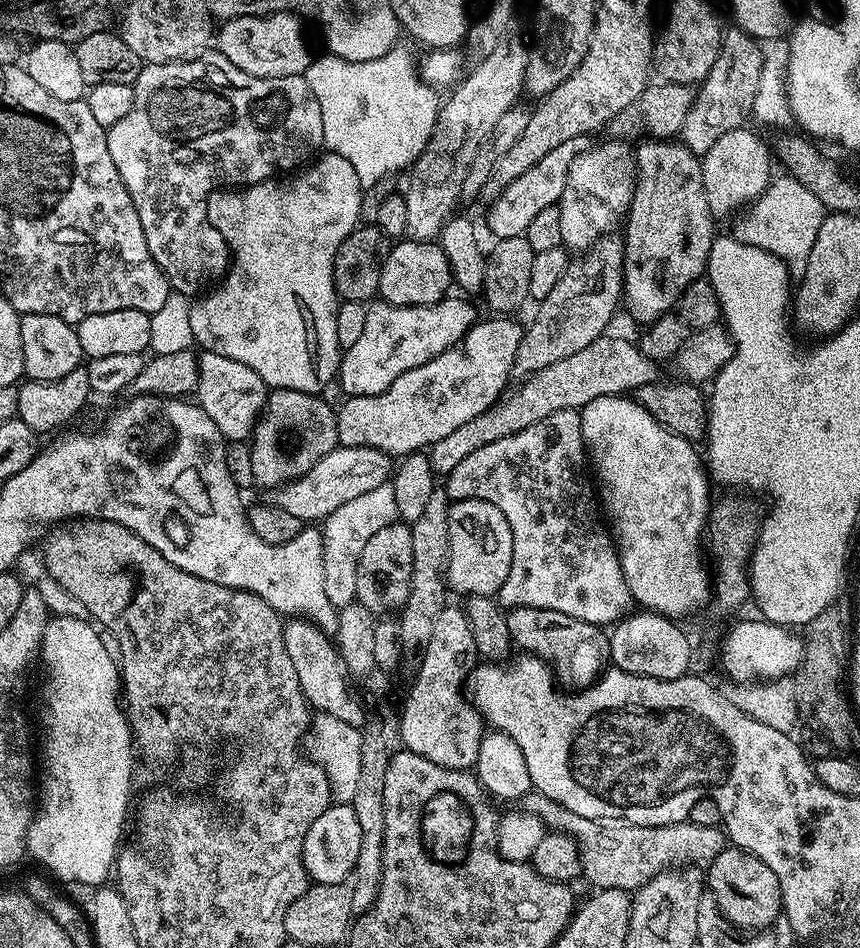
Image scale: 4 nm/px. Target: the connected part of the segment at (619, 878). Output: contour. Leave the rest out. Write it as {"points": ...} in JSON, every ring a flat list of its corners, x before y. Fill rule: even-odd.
{"points":[[536,794,533,800,526,804,527,811,536,813,549,829,567,833,580,847,580,866,583,879,588,879,593,889,613,888,629,894,635,893,650,878,660,872,667,872,673,866,700,866,711,862,726,847,726,833,723,827,702,826,691,822,682,824,667,824,666,826,638,826,626,822,622,818,582,818,570,810,566,810,558,802]]}

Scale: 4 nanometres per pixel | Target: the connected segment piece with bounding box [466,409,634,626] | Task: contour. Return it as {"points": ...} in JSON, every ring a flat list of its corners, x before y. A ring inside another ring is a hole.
{"points":[[562,409,534,422,520,433,510,434,474,450,467,458,467,468,467,495,474,500,490,502,506,514,506,522,510,522,510,530,516,539,519,567,521,564,524,568,532,568,532,576,513,574,502,582,498,600,505,609,534,606,538,610,558,610,558,614,570,614,570,618,601,626,615,625,629,615,634,601,622,574,616,545,598,511,593,485,590,480,588,485,584,477,586,449,579,411]]}

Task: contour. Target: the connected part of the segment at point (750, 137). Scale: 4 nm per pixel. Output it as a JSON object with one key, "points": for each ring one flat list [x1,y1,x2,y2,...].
{"points":[[749,127,735,128,718,138,700,163,706,202,712,214,720,218,760,197,772,181,772,160,774,164,771,147]]}

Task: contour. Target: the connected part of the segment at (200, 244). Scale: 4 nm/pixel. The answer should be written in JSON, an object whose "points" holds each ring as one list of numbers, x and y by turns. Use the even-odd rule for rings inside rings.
{"points":[[209,50,196,60,181,64,144,64,134,85,134,106,130,106,130,114,126,114,126,118,122,118,121,121,114,122,114,126,107,129,107,134,110,158,114,158,114,166,118,166,118,174,122,174,122,182,126,190,130,190,134,210,138,210,138,218,146,234,146,246,150,246,150,254,154,262,158,262,162,274,166,274,168,287,173,293,181,292,184,296,192,296,191,298,199,297,205,290,211,289,230,268,228,243,222,238,222,234,218,234,215,226,208,221,208,196,211,192,224,190,229,186,260,184,264,180,291,173,305,162,311,161,321,151,324,143,322,112,304,76,258,78,234,66,234,62,226,59,219,50]]}

